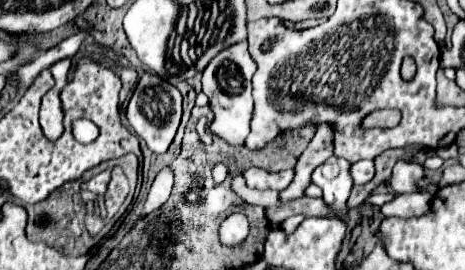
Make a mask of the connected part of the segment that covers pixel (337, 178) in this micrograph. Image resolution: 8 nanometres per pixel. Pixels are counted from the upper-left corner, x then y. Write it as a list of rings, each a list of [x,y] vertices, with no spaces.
[[[329,157],[325,163],[315,167],[313,183],[323,189],[323,199],[333,209],[329,217],[345,217],[345,201],[353,189],[353,179],[349,173],[351,163],[347,159]]]

